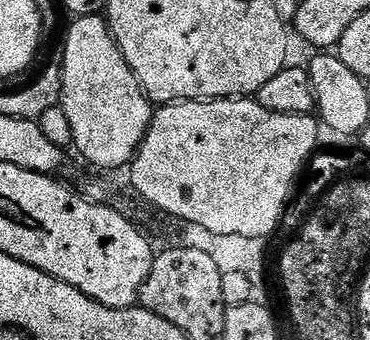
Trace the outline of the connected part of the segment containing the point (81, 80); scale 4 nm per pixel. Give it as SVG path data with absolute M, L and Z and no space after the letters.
M79 16L65 36L59 107L71 121L73 148L97 168L121 168L136 156L155 111L101 16Z

